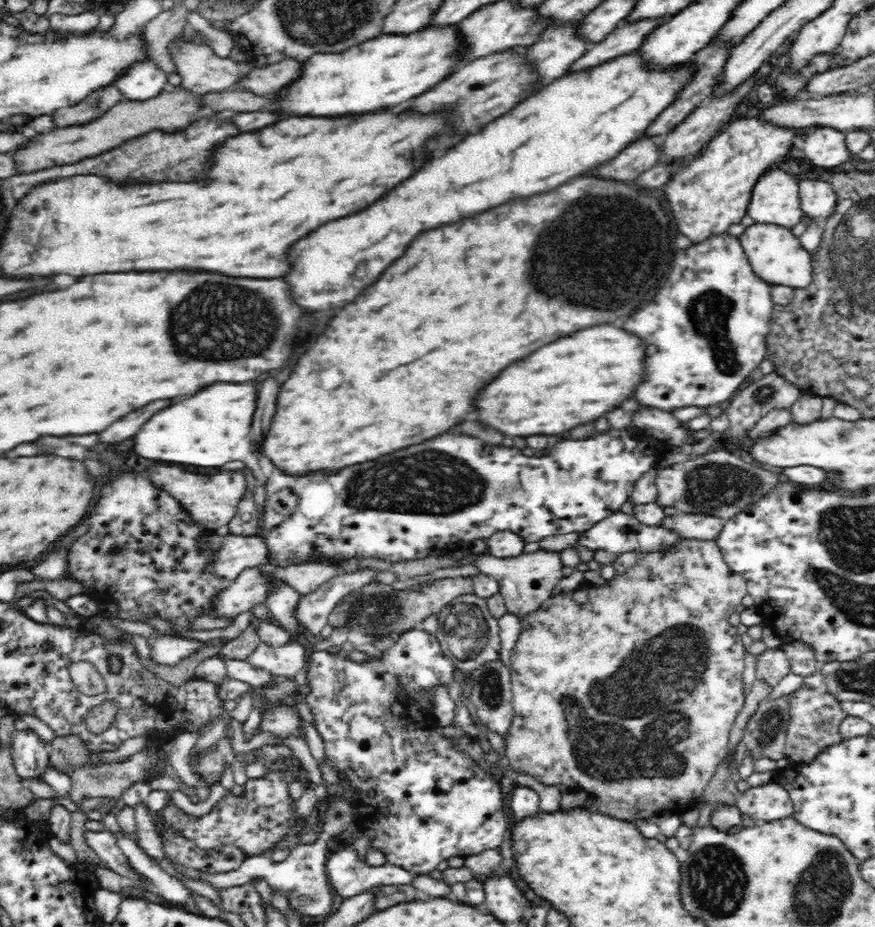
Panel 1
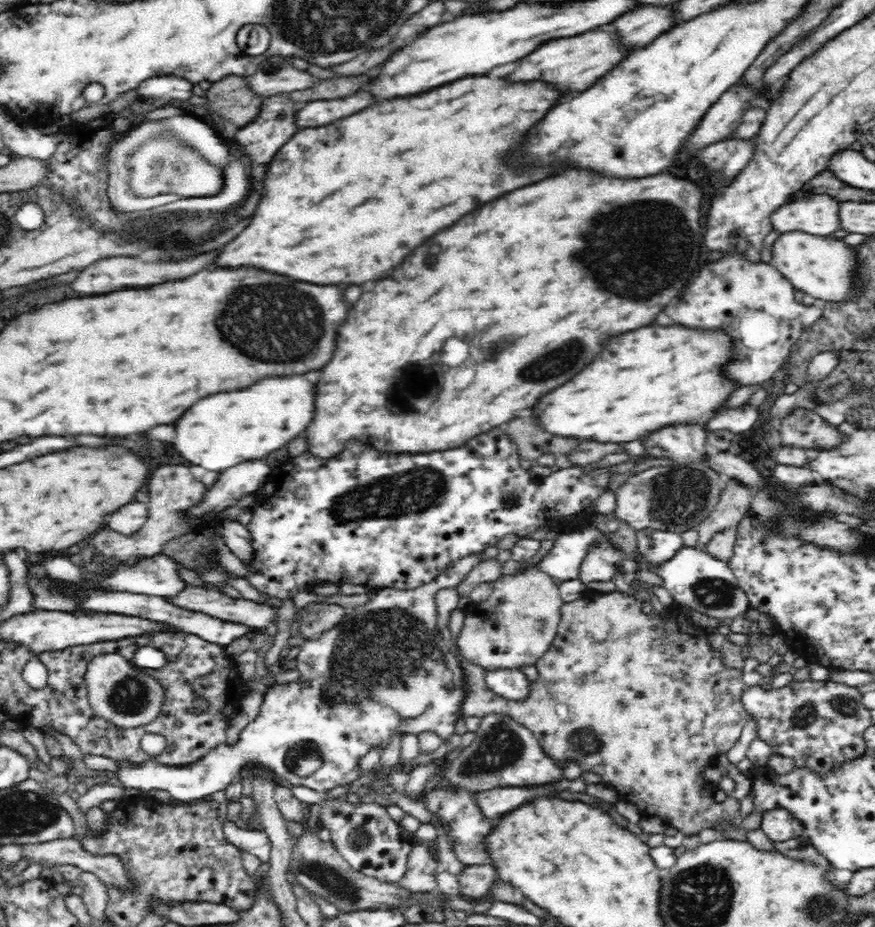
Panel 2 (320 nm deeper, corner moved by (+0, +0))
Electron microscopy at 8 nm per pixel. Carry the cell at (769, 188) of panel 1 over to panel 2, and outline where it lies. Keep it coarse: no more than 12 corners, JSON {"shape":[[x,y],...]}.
{"shape":[[828,194],[790,196],[769,214],[778,232],[840,230]]}

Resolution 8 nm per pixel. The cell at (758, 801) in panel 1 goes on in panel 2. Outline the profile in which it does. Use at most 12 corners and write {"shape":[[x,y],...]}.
{"shape":[[784,808],[761,812],[760,828],[774,842],[804,835]]}

